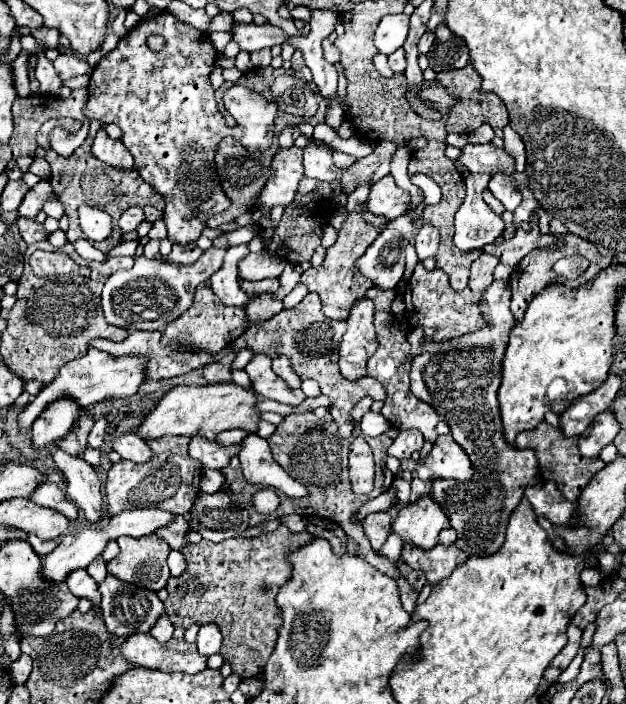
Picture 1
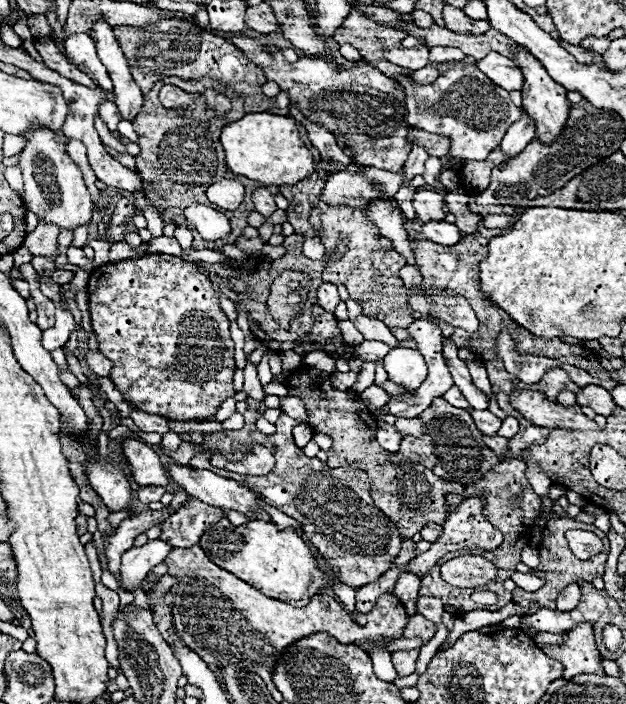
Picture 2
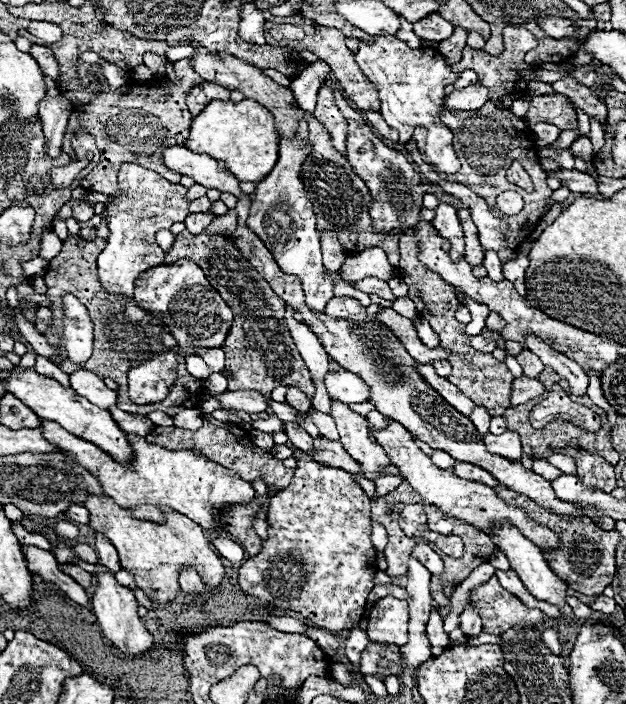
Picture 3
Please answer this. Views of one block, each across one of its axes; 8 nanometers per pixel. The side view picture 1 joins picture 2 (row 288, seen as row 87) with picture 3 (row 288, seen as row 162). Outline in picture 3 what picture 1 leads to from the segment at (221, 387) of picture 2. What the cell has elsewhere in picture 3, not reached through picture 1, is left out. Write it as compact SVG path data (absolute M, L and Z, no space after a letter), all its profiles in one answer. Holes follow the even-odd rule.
M186 258L142 272L136 280L134 298L150 314L156 314L162 322L170 322L172 336L180 342L180 350L168 348L164 352L166 366L172 370L176 366L176 358L190 356L194 348L220 348L232 324L232 310L226 306L222 296L210 286L202 268Z

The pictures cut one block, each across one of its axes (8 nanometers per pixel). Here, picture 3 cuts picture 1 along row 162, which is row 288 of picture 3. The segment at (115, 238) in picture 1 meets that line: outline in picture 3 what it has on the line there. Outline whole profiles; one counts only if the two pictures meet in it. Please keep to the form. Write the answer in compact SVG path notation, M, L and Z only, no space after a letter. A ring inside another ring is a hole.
M70 236L64 242L60 254L48 266L48 272L44 276L48 284L46 296L52 300L54 316L62 318L60 298L66 294L74 294L88 308L88 314L94 322L94 354L88 361L79 364L64 360L60 368L66 374L84 369L94 372L100 378L112 378L118 384L118 390L126 392L130 368L136 368L142 362L146 362L152 354L162 354L166 350L166 346L158 338L158 334L164 330L164 324L148 310L136 306L136 300L132 296L120 296L118 300L108 300L110 296L106 294L106 290L100 288L98 264L96 264L96 256L100 250L104 250L104 244L106 244L104 238L96 238L88 242L88 240L80 240L78 236L76 238Z

